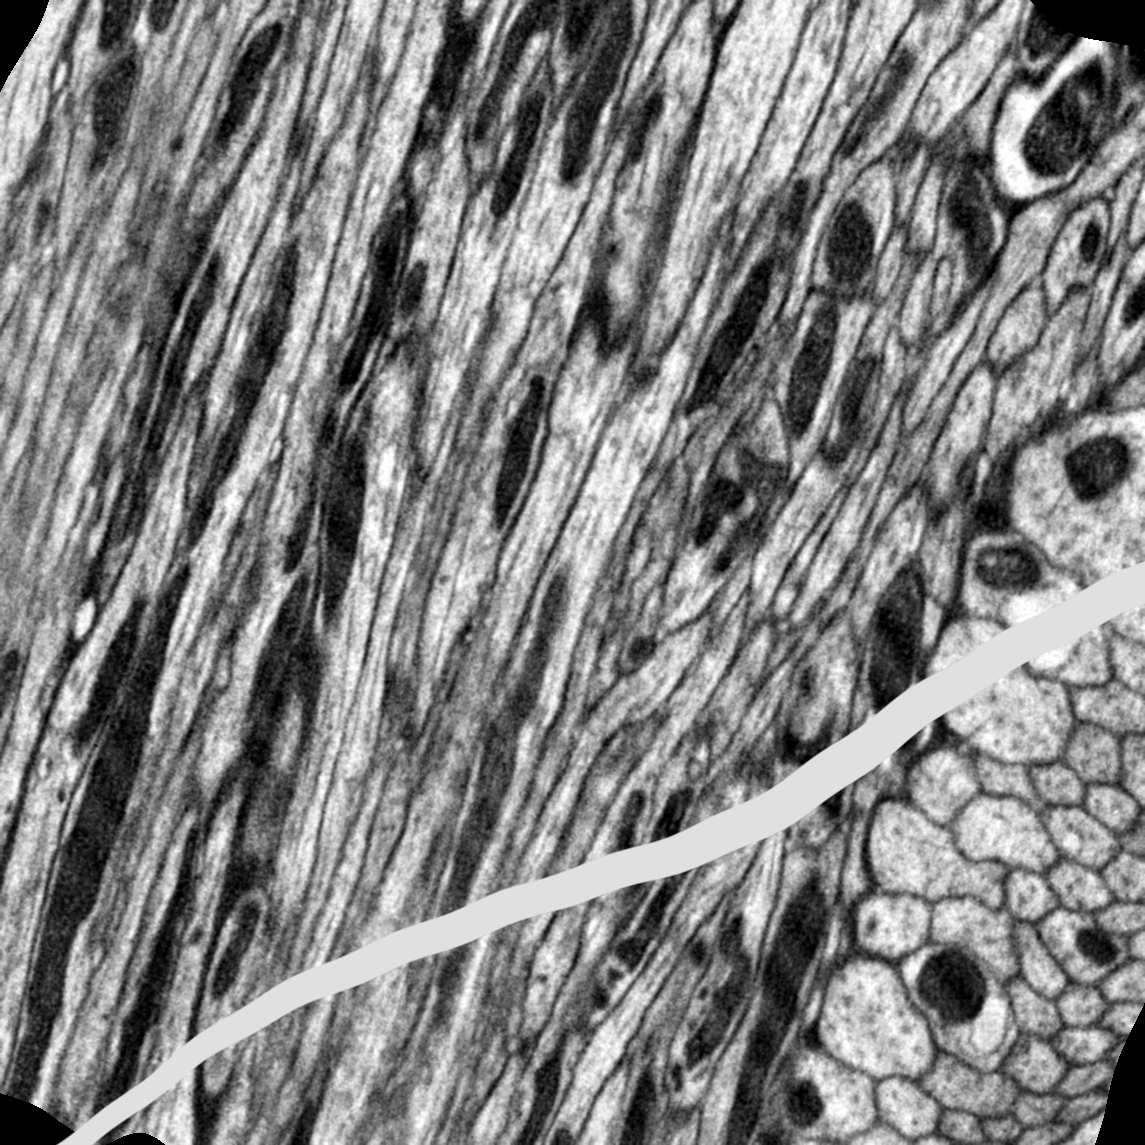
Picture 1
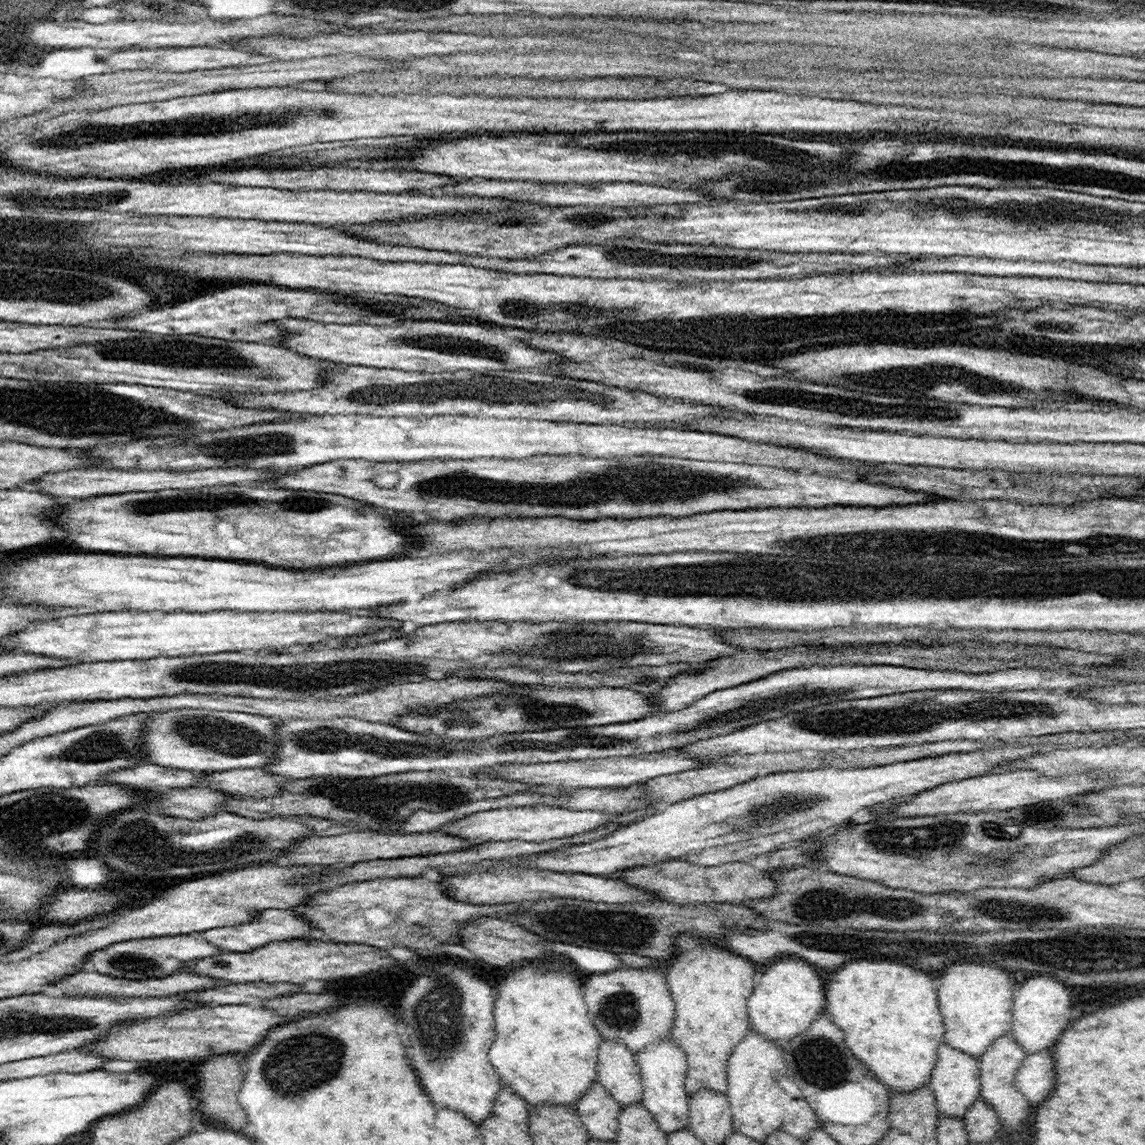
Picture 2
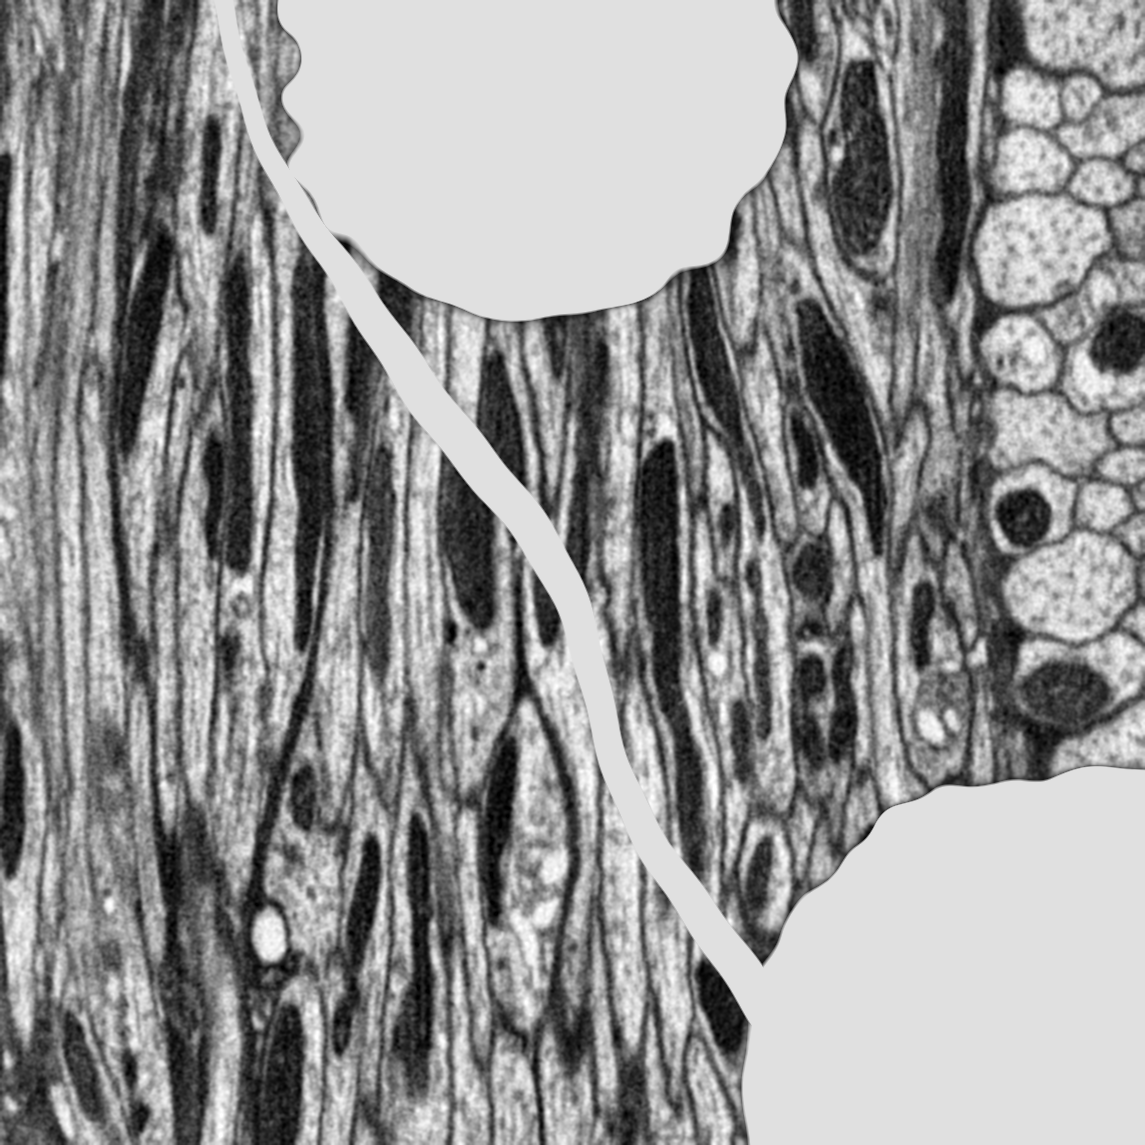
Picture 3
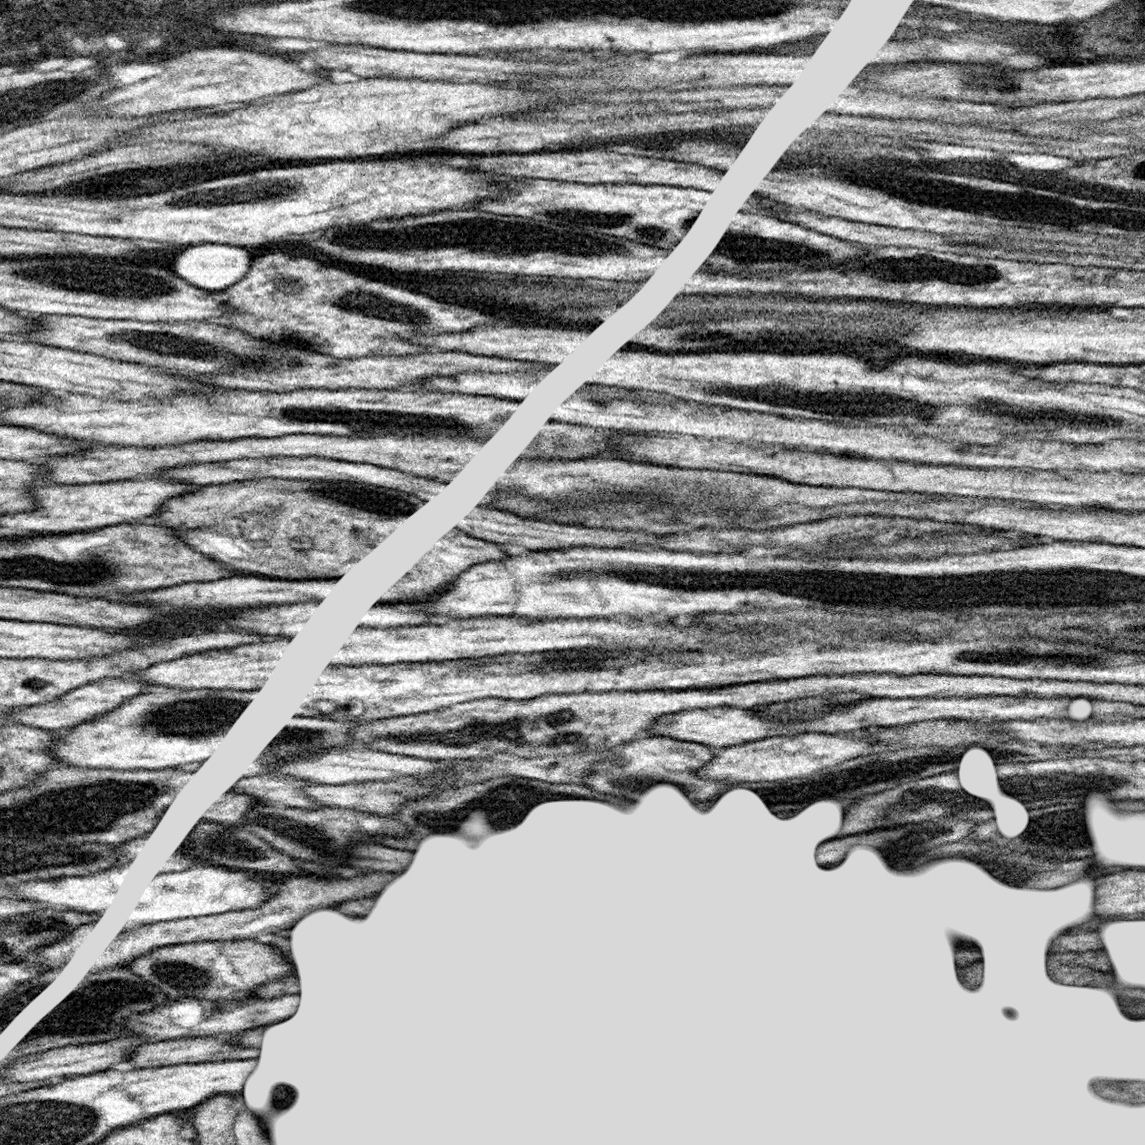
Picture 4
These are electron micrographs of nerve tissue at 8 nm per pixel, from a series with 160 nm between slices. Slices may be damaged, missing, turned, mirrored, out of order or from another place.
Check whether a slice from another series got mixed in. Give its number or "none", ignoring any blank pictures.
none

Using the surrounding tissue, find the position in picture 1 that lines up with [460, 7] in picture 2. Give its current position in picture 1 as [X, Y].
[67, 258]

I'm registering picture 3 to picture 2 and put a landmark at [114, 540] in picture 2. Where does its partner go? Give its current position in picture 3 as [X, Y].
[536, 1038]

